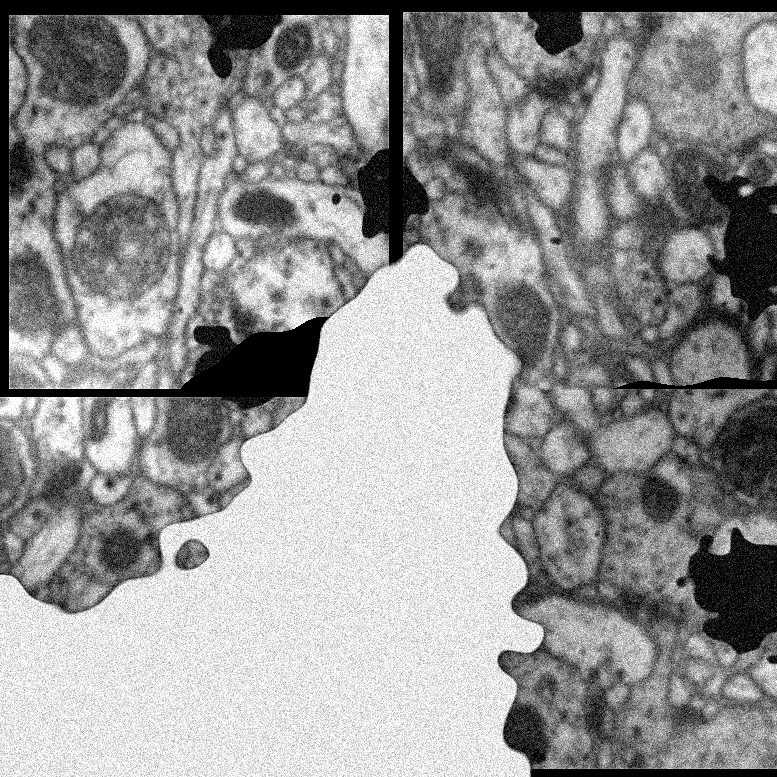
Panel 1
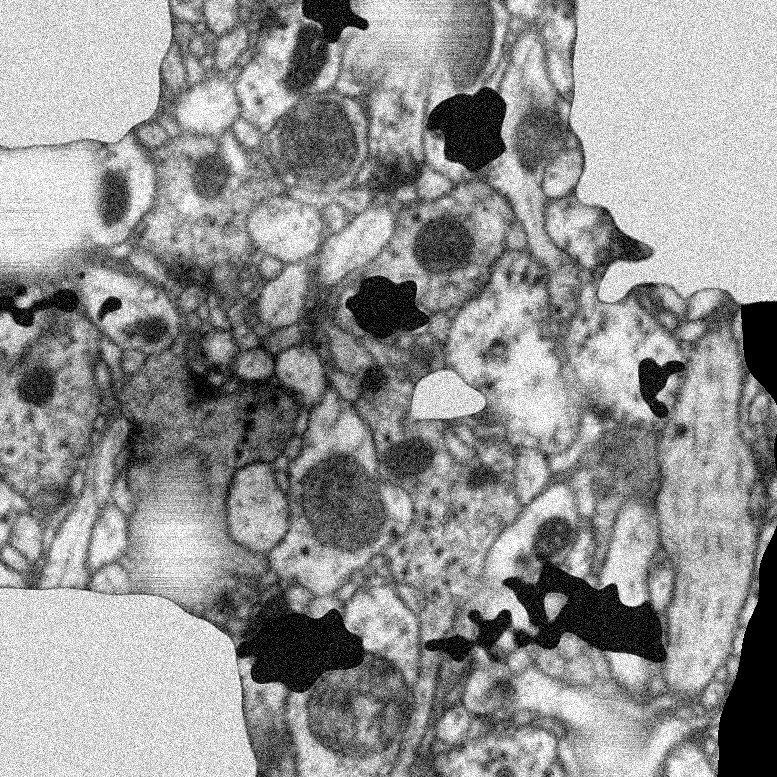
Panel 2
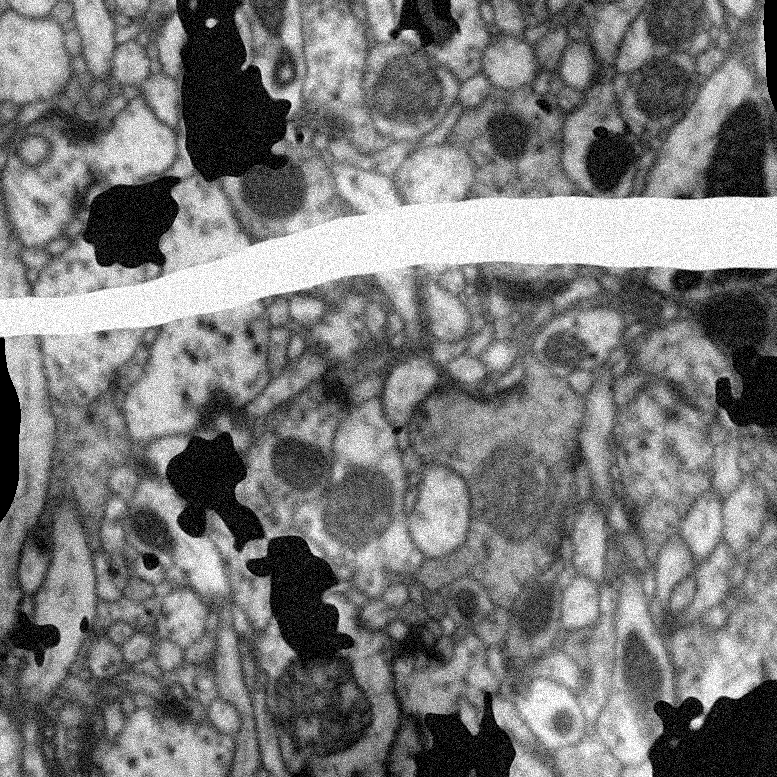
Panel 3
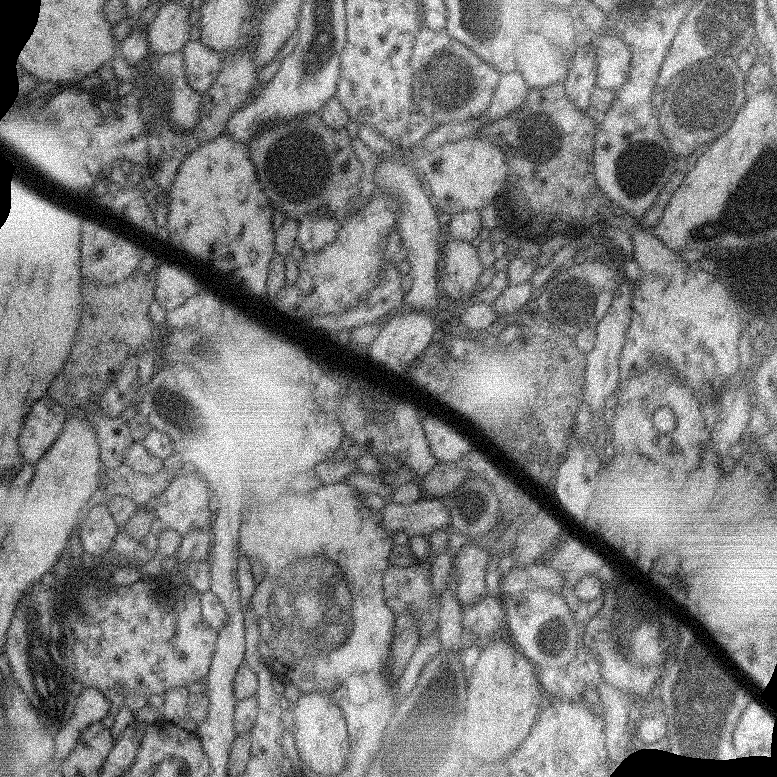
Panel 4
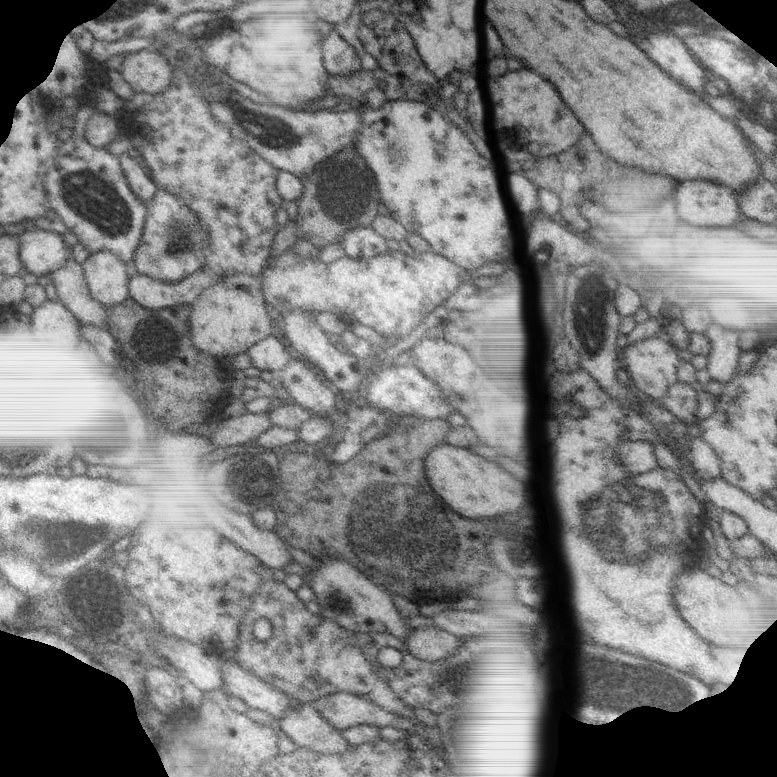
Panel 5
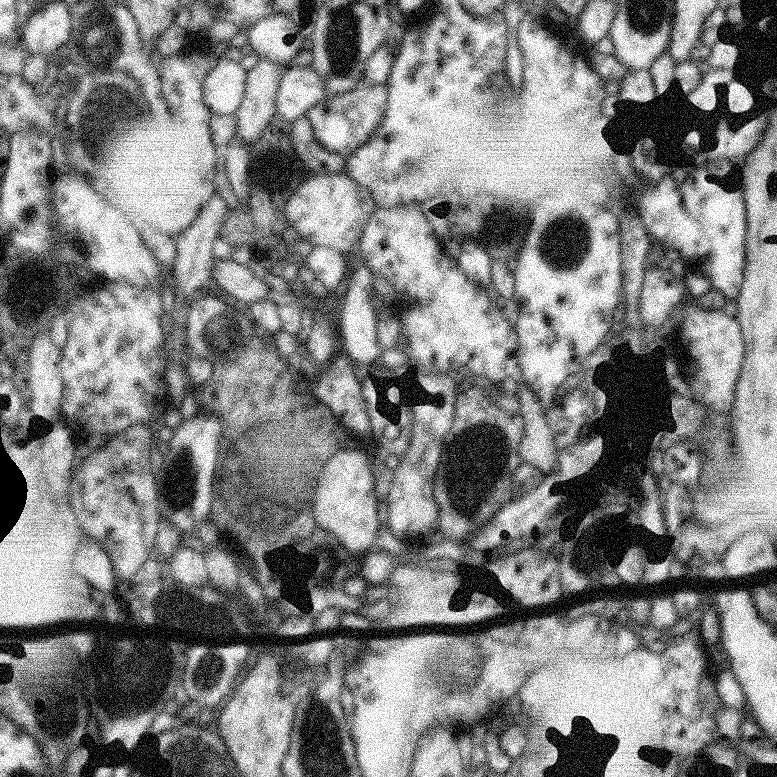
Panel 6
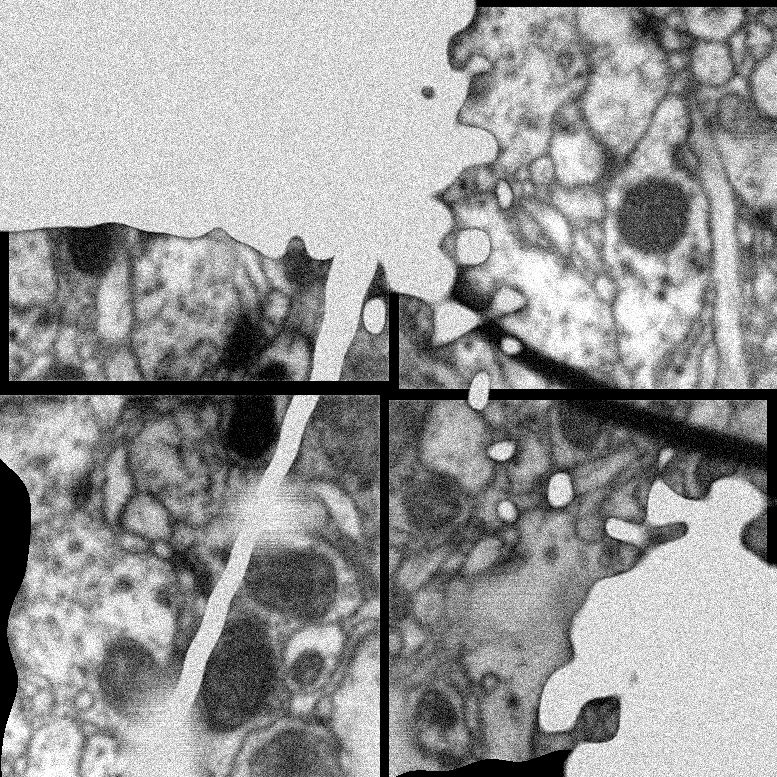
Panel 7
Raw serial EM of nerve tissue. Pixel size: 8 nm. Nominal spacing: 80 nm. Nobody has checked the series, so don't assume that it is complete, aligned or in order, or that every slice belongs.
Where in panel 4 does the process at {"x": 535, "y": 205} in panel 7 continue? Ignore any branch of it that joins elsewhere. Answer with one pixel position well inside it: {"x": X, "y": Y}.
{"x": 315, "y": 231}

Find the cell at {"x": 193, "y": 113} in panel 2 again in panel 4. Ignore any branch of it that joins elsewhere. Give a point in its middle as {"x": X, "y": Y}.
{"x": 541, "y": 65}

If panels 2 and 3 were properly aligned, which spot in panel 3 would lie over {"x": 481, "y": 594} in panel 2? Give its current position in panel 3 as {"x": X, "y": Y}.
{"x": 212, "y": 586}

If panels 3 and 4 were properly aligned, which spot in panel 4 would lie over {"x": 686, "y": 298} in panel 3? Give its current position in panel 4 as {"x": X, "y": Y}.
{"x": 705, "y": 247}

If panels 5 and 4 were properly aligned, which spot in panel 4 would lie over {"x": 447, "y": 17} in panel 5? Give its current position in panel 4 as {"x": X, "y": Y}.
{"x": 92, "y": 130}

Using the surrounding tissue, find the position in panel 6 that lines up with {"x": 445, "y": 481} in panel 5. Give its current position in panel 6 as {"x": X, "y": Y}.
{"x": 332, "y": 483}

